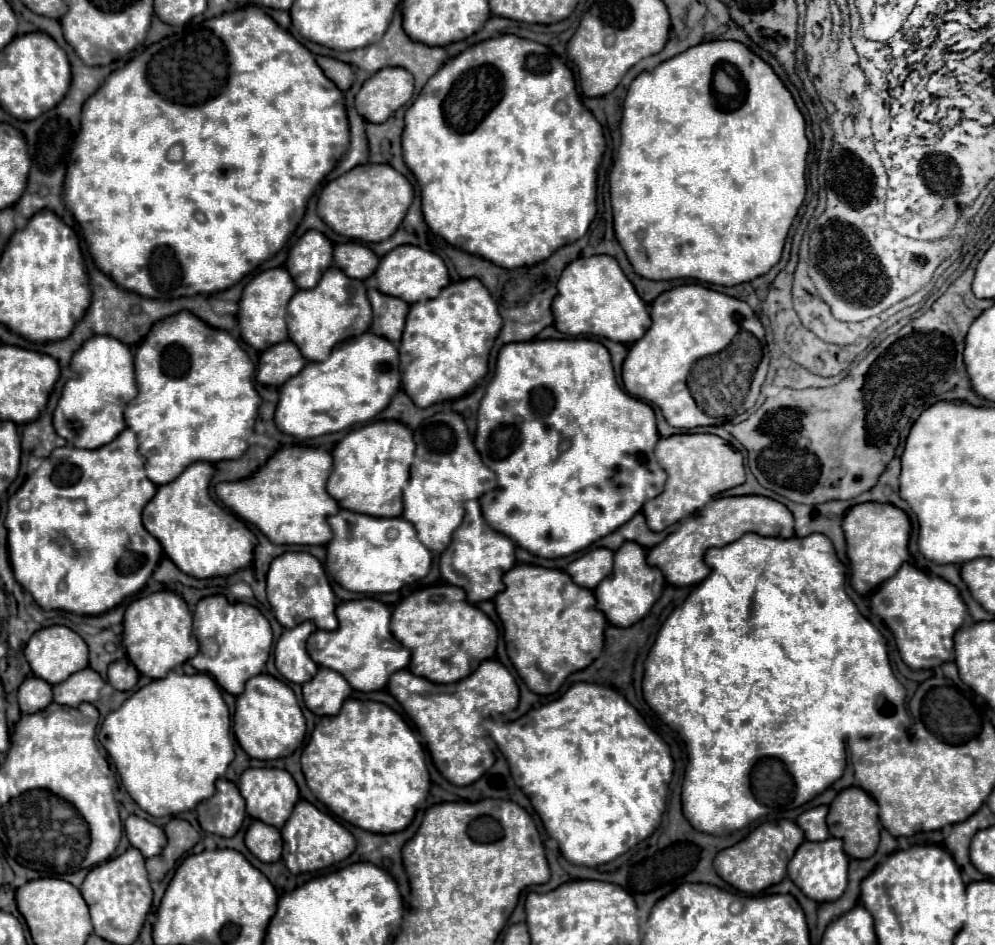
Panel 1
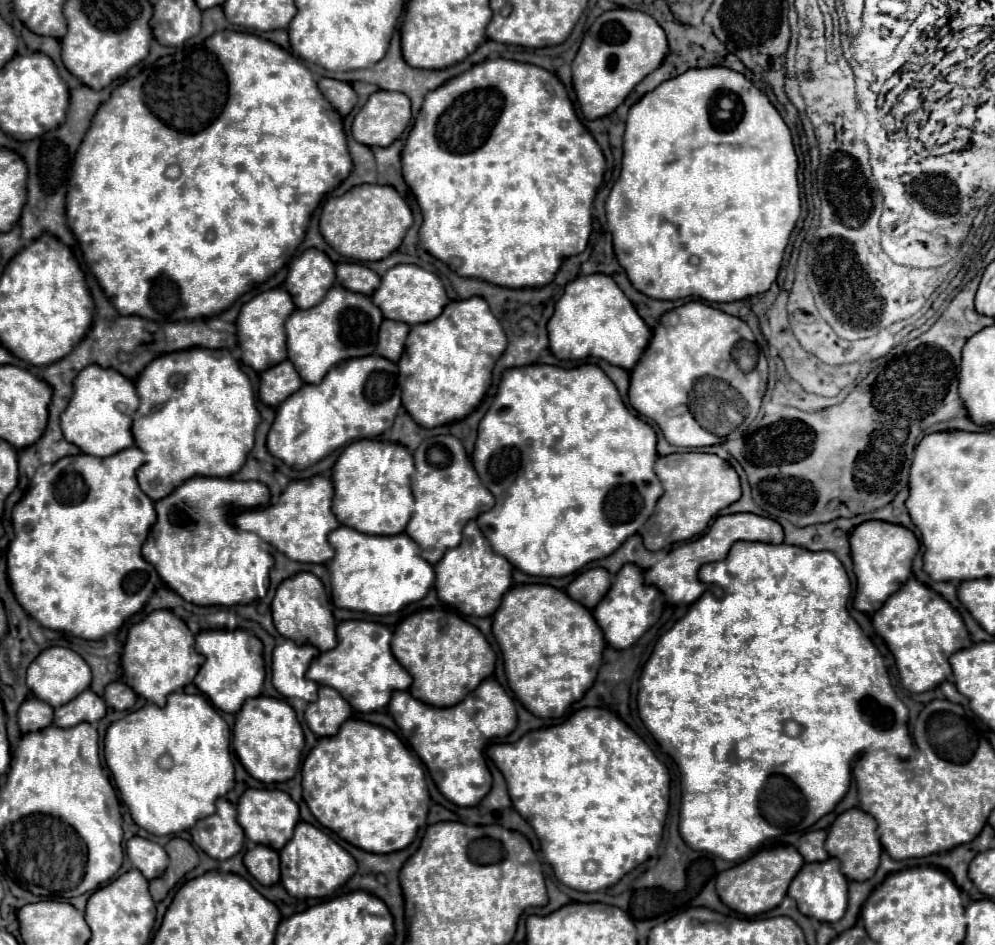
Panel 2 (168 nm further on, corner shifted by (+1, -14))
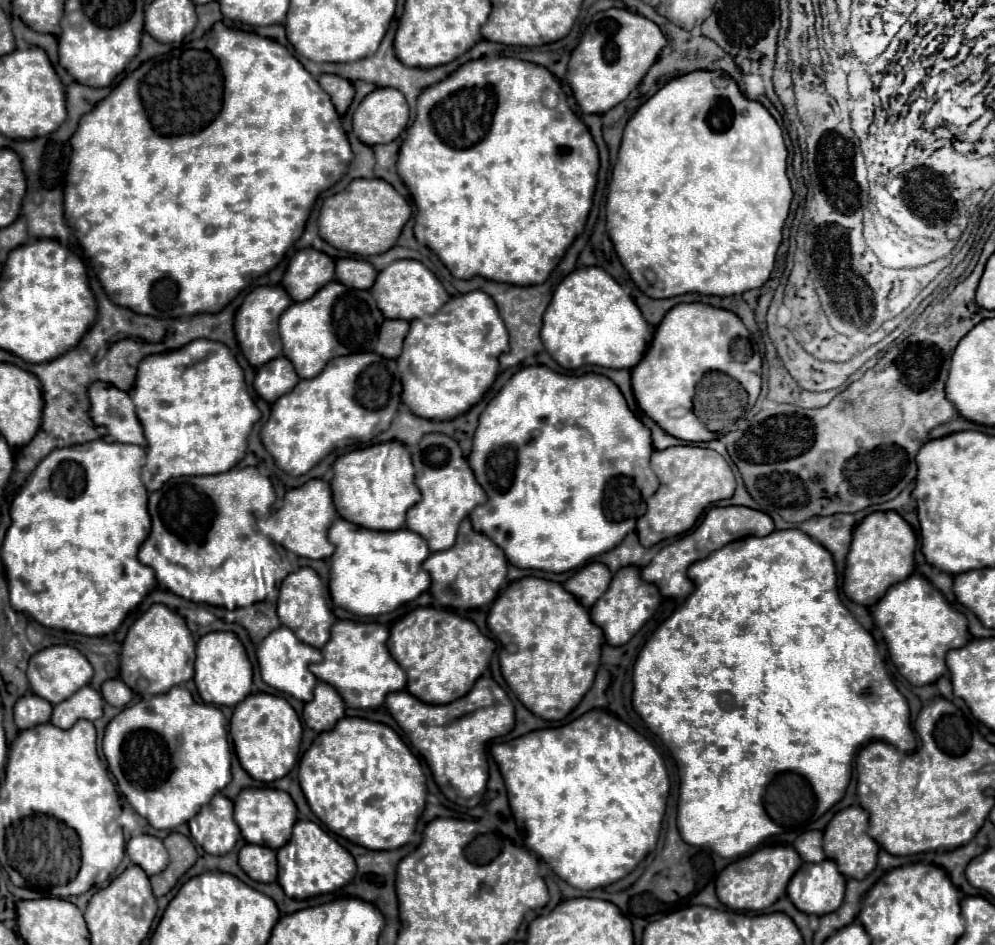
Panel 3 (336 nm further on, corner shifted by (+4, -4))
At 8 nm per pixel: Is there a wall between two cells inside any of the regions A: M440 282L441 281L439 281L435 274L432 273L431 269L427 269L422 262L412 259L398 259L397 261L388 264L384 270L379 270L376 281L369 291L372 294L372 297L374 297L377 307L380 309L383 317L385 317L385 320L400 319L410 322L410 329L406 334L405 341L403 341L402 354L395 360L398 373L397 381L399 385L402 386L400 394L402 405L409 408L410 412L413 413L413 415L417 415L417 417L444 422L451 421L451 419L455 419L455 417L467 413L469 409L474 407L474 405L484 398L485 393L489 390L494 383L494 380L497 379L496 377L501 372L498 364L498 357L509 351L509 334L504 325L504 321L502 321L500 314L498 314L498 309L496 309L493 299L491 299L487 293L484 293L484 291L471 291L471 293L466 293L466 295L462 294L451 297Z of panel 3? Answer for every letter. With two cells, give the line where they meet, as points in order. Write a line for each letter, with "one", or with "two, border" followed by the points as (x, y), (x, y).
A: two, border (451, 298), (435, 312), (414, 318), (410, 322)

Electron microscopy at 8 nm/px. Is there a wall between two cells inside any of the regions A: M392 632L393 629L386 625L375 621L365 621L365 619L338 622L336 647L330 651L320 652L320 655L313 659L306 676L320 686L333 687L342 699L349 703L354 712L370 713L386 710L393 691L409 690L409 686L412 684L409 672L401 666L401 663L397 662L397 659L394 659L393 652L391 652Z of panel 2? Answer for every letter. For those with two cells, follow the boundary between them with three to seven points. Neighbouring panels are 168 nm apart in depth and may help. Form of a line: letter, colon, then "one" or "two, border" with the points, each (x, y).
A: one

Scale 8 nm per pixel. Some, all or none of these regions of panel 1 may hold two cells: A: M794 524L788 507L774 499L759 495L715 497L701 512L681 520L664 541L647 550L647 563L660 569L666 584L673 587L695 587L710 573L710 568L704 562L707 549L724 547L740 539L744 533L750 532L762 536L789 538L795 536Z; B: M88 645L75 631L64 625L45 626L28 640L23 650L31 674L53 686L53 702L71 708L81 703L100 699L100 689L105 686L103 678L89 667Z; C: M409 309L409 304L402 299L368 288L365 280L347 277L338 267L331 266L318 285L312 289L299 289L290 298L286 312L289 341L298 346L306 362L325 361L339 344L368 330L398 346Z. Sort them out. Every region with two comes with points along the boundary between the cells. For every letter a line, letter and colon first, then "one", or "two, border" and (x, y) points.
A: one
B: two, border (88, 667), (79, 669), (71, 673), (64, 680), (52, 685)
C: two, border (368, 288), (368, 300), (372, 307), (370, 329)

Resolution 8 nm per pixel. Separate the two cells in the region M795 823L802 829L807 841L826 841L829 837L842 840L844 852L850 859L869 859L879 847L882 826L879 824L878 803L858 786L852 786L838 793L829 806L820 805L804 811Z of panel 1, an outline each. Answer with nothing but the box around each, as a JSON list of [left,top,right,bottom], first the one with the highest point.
[[826,786,881,860],[795,805,831,842]]

